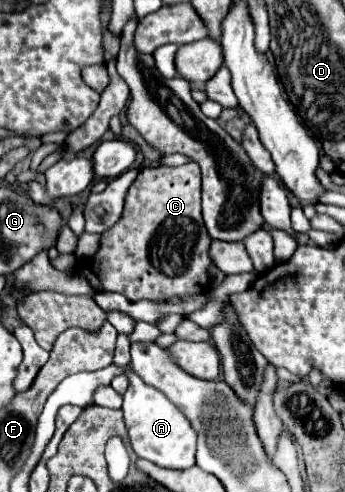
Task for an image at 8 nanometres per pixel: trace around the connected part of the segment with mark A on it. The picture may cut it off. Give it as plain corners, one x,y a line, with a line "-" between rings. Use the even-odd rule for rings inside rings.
126,371
130,385
124,393
124,421
128,429
128,437
132,443
132,449
136,451
138,457
148,459
160,467
168,469
188,469
192,467
194,455
196,455
196,431
188,423
188,419
178,411
164,393
160,393
154,387
148,387
138,375
132,371

